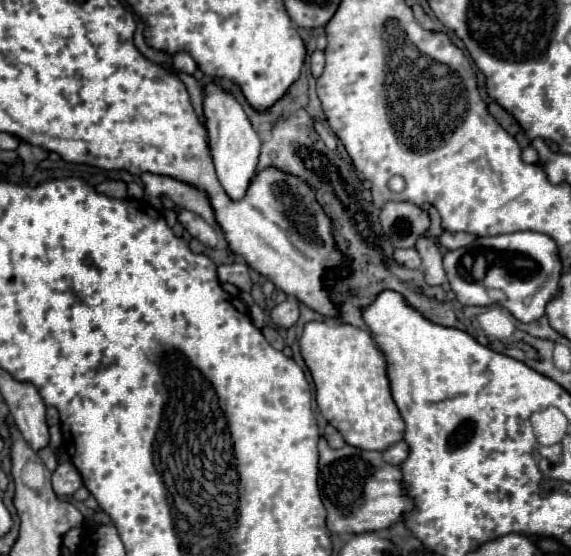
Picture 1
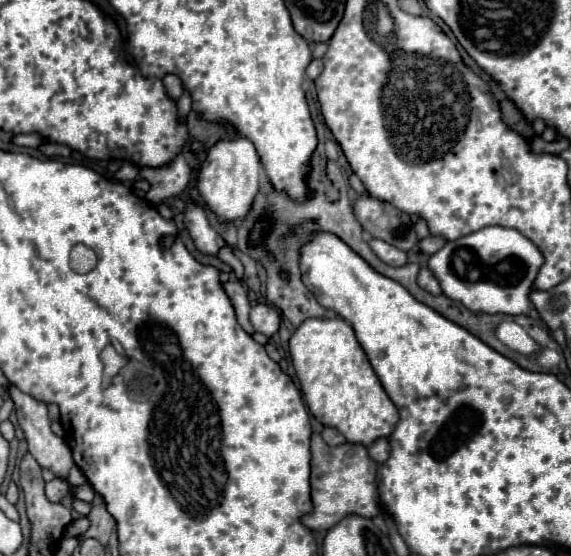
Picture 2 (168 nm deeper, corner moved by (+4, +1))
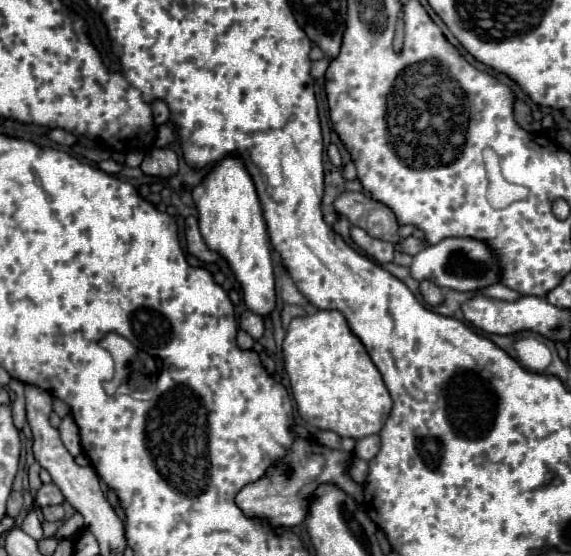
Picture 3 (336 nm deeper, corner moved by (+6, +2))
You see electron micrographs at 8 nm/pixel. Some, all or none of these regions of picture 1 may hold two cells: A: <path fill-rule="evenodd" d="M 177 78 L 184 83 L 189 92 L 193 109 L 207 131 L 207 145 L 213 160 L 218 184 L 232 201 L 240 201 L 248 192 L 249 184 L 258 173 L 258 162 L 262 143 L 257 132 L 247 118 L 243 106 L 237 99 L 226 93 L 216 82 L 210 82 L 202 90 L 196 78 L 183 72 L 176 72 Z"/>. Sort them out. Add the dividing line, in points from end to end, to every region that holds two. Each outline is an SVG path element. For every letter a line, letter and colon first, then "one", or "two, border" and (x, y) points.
A: two, border (203, 90), (202, 112), (205, 118), (204, 124)

